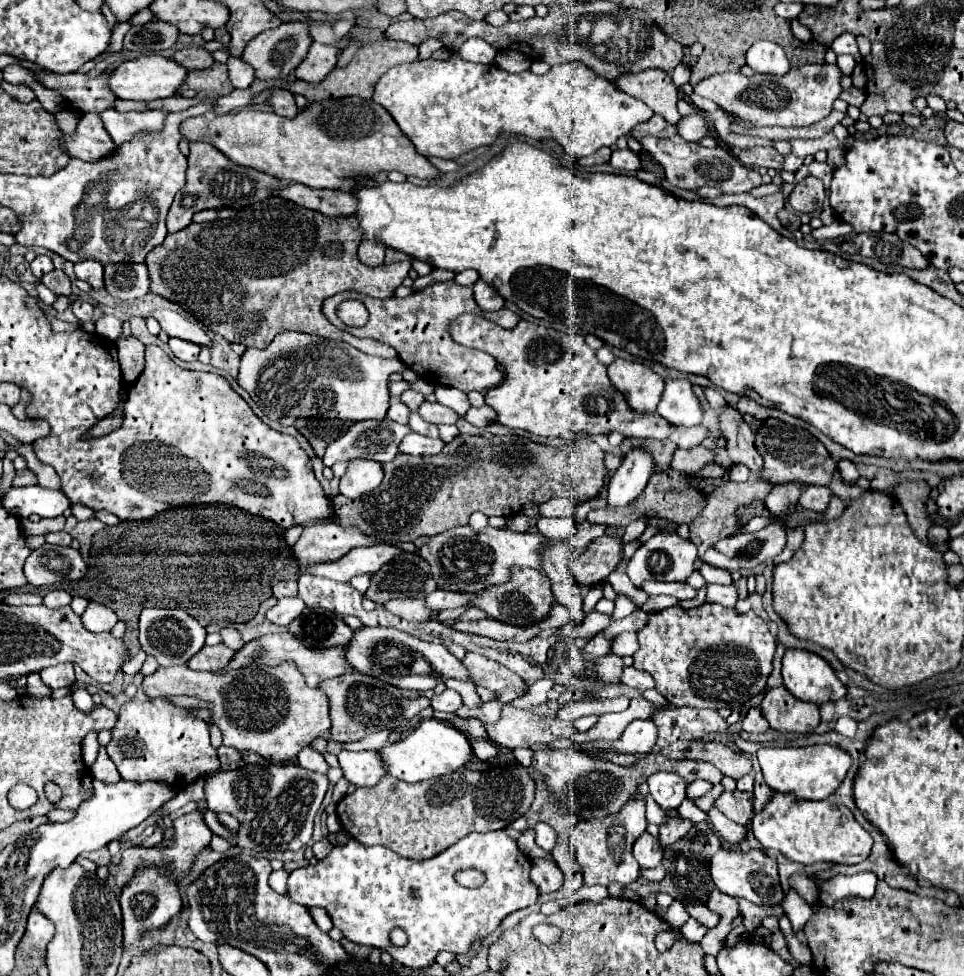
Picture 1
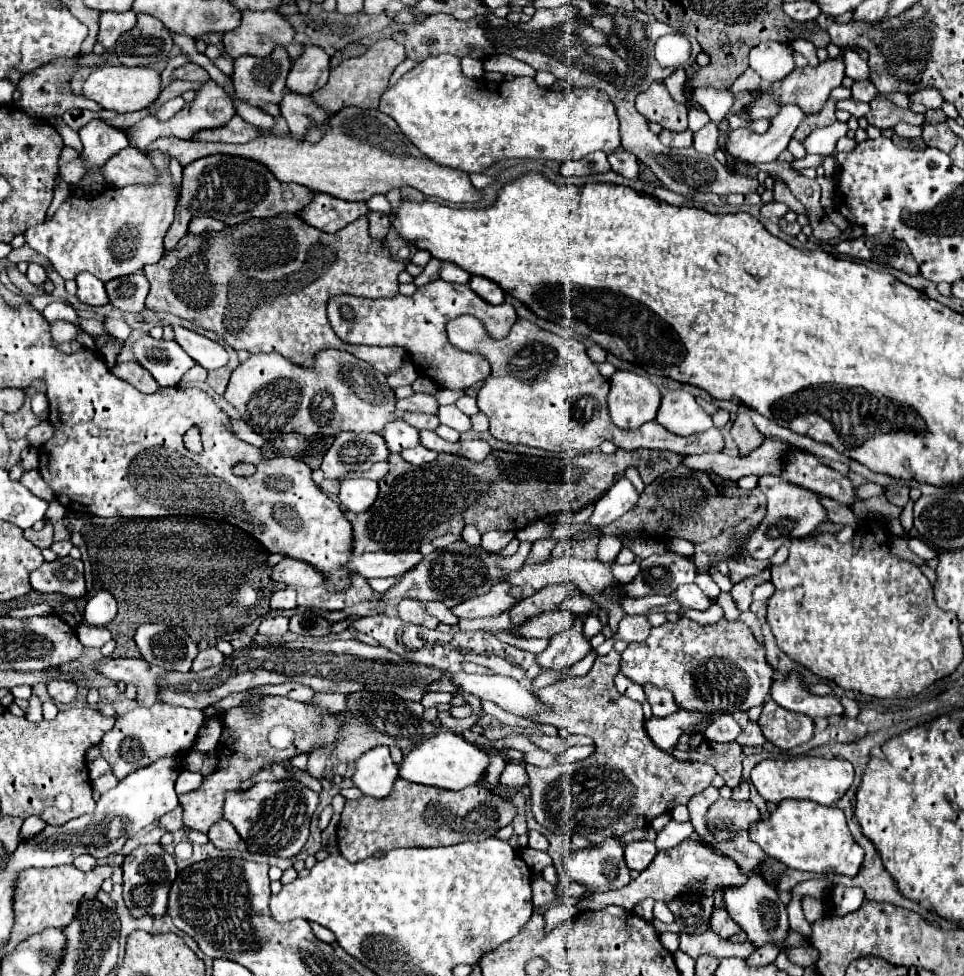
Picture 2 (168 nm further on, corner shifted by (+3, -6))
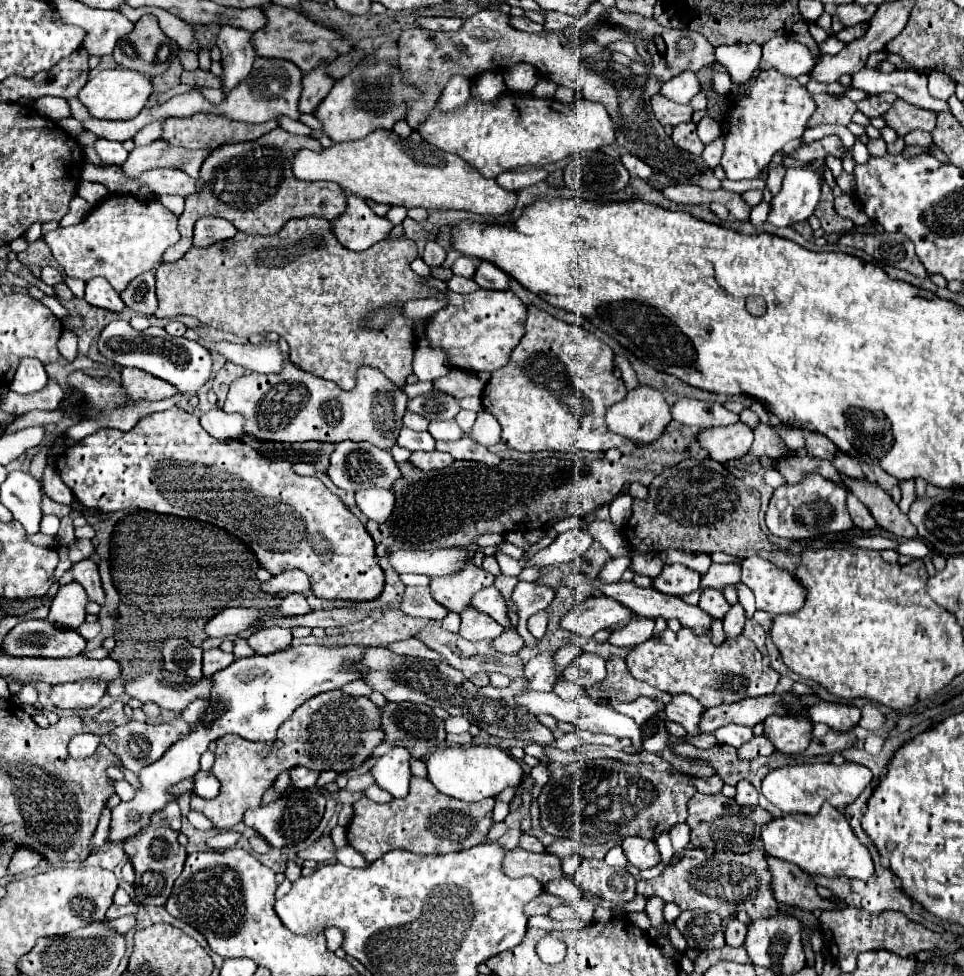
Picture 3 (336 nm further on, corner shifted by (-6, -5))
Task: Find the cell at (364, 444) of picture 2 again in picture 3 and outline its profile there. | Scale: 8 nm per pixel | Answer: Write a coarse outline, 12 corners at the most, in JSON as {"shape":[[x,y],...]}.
{"shape":[[342,441],[330,469],[340,489],[392,489],[400,469],[390,451]]}

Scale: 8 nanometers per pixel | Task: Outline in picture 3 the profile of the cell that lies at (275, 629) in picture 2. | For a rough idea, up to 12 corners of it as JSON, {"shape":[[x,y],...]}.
{"shape":[[284,627],[260,629],[248,637],[258,655],[288,649],[292,631]]}

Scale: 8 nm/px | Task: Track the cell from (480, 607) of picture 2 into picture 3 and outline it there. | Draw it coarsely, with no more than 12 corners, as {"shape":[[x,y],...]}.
{"shape":[[520,581],[512,591],[512,603],[520,619],[546,609],[554,589]]}

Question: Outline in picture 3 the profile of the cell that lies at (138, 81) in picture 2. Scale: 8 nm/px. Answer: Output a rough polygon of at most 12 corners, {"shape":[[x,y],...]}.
{"shape":[[130,69],[88,79],[78,99],[98,119],[132,119],[152,79]]}

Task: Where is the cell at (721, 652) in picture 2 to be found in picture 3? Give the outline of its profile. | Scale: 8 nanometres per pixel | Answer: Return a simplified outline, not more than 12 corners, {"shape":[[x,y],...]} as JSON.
{"shape":[[686,627],[626,655],[634,679],[706,709],[770,695],[748,637]]}

